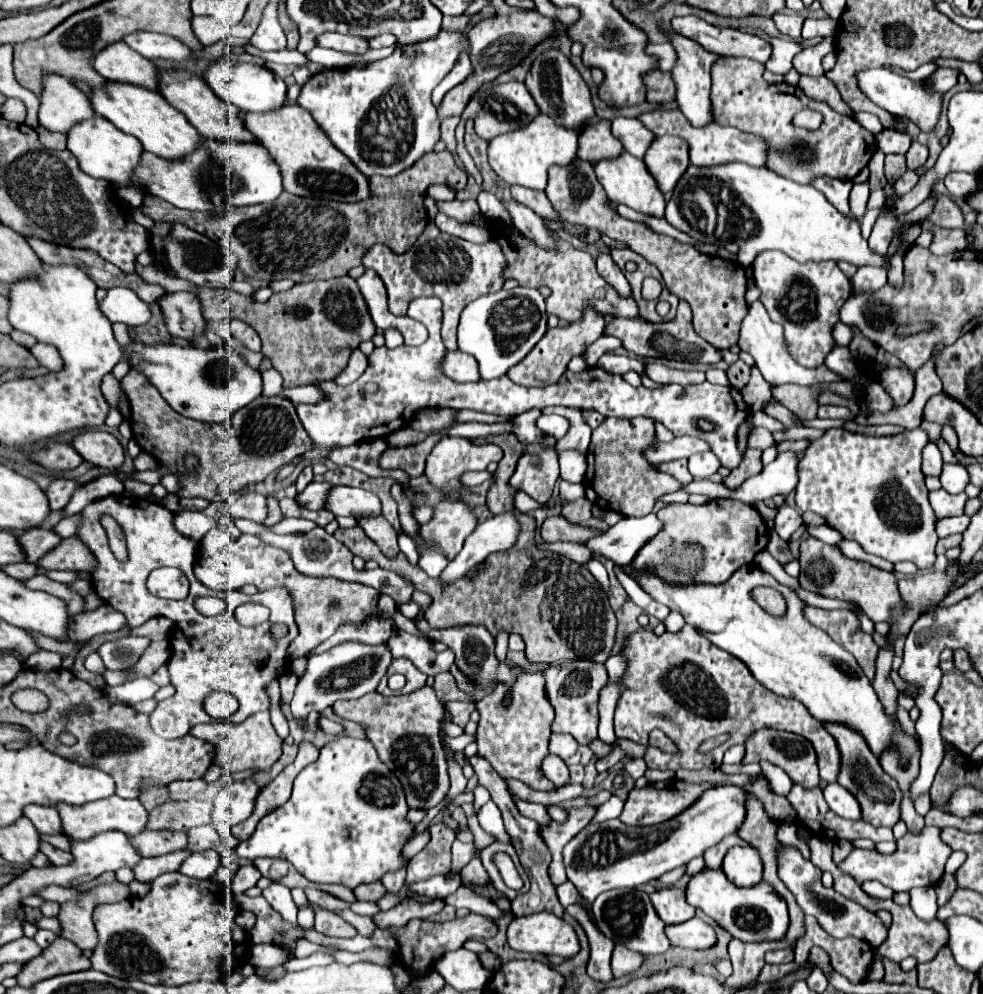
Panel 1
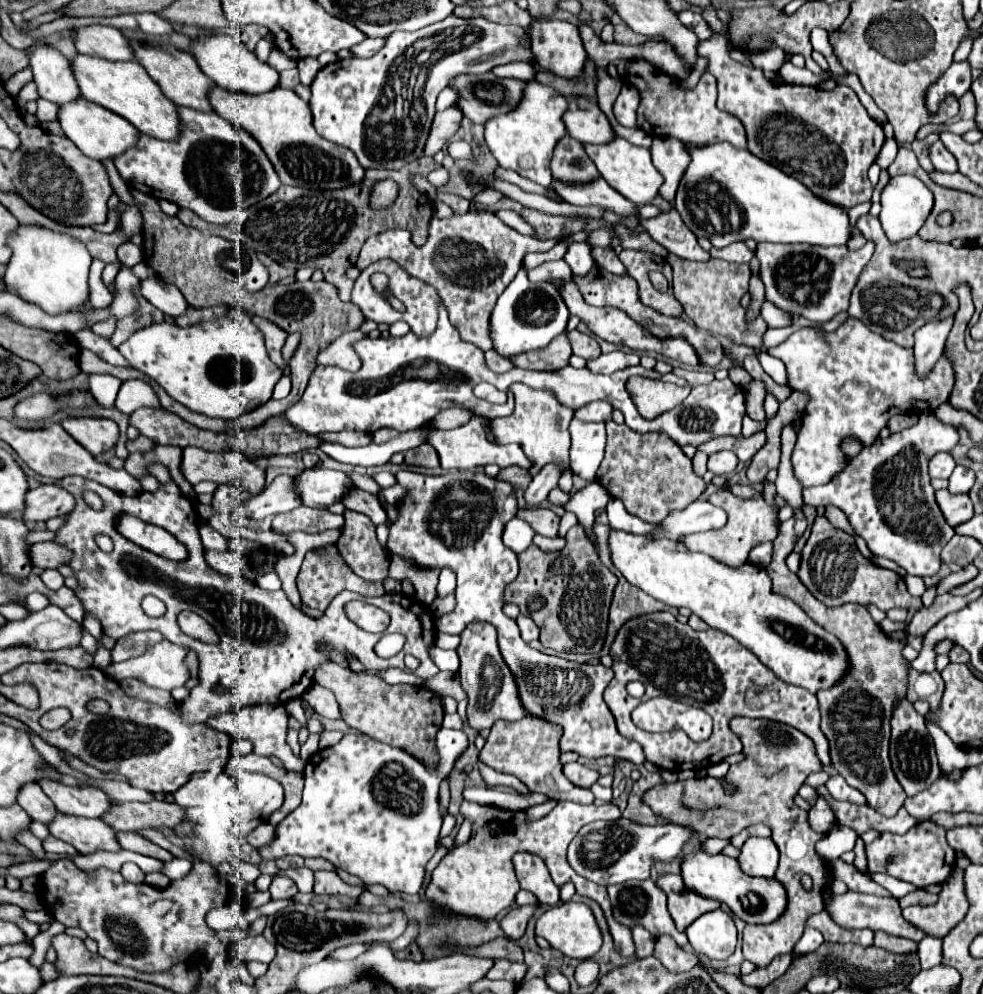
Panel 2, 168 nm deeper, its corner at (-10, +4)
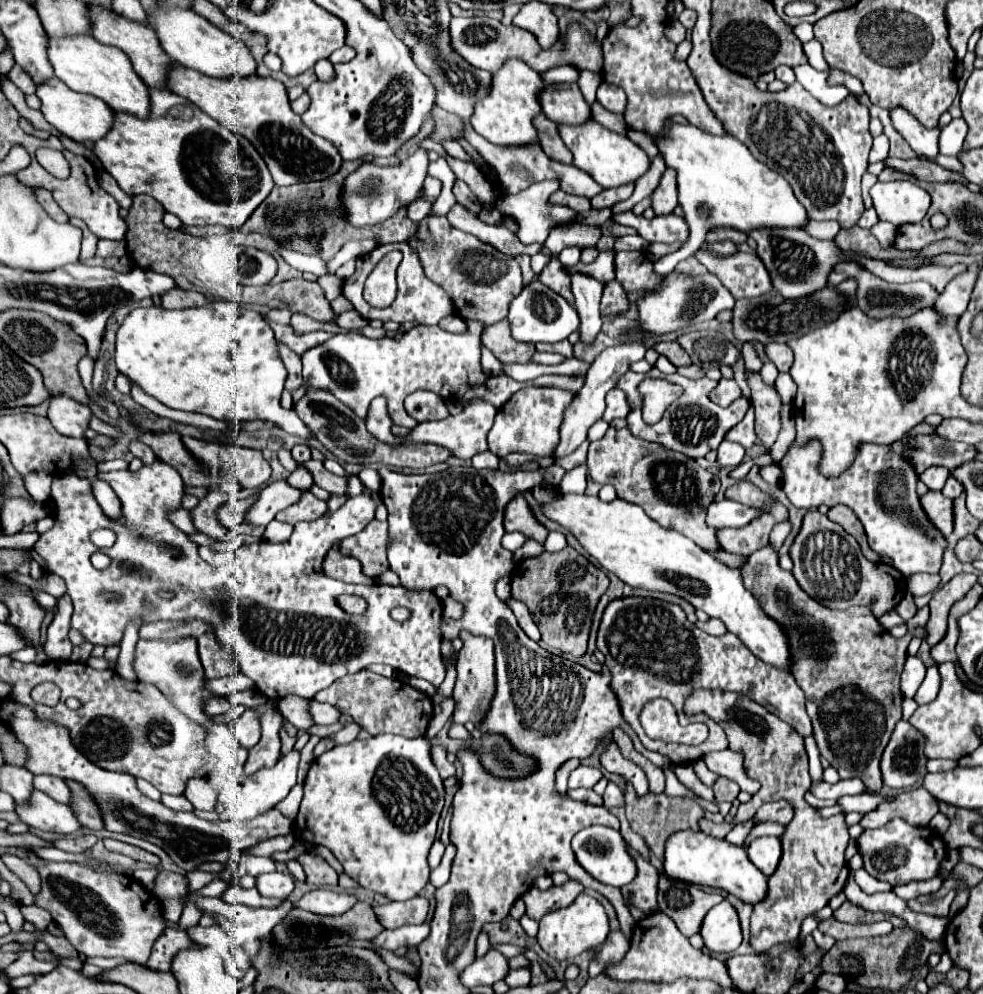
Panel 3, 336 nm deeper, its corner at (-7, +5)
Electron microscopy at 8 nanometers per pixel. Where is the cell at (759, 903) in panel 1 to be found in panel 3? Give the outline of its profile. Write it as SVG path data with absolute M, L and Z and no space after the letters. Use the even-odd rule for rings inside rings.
M678 831L676 835L668 837L664 849L664 871L670 879L724 889L752 905L762 901L768 893L768 883L766 883L768 879L760 869L752 865L744 847L728 843L726 839L710 837L702 831Z

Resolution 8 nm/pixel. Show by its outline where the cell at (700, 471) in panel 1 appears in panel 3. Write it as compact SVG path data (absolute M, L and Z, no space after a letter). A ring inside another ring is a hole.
M722 441L718 447L718 461L726 467L738 467L744 459L744 447L740 447L740 443L732 443L732 441Z

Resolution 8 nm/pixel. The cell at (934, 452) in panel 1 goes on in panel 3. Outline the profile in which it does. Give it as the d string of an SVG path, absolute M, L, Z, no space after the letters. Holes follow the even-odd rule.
M928 467L922 475L920 481L930 489L930 491L942 491L946 479L950 477L950 471L944 467Z

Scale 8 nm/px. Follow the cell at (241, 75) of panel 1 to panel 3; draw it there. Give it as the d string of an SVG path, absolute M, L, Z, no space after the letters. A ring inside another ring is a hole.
M160 1L146 17L148 25L156 31L160 47L168 53L174 63L180 63L188 69L200 71L208 77L234 77L234 75L252 75L256 73L256 61L250 55L248 47L236 41L230 33L214 27L210 21L194 13L192 9L180 9Z

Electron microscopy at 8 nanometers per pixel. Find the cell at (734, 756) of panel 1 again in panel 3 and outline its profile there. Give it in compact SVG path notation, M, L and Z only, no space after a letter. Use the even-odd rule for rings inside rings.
M729 748L706 754L702 759L708 768L719 776L728 777L737 783L741 791L756 794L761 785L756 780L751 780L743 768L744 755L741 752L733 752Z

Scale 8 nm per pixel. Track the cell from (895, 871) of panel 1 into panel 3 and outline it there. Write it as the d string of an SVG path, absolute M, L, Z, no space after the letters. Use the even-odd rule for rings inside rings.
M892 819L880 829L864 829L858 837L858 851L864 859L864 869L892 885L904 885L910 881L932 879L938 871L940 859L946 855L946 845L942 837L928 827L914 827L904 823L904 819Z

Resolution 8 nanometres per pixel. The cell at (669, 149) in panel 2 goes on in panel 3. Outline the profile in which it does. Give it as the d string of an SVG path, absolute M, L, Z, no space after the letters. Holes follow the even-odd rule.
M666 171L660 179L658 189L652 193L652 209L656 215L668 215L678 205L678 191L676 191L676 173Z

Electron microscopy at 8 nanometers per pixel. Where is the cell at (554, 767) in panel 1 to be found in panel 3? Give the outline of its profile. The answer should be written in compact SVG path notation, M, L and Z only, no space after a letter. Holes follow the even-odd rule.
M580 765L578 769L572 771L570 781L568 781L568 787L570 787L570 789L578 789L578 787L588 787L588 789L592 789L600 779L602 779L602 771L600 771L600 769Z

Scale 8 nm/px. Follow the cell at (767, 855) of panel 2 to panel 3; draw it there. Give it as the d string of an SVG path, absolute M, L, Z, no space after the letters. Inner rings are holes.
M756 837L750 841L750 845L746 847L750 861L764 873L764 875L772 875L778 867L780 855L782 855L782 845L778 837Z

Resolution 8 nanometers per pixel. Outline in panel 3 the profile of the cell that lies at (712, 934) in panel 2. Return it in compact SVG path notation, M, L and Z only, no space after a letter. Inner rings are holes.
M728 901L712 907L702 923L700 935L704 937L706 947L714 953L736 951L742 943L742 929L736 909Z

